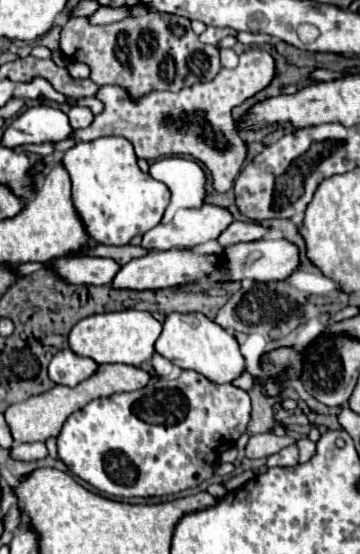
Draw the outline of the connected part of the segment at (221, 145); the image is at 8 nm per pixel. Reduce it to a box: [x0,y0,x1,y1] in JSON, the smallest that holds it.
[72,49,274,193]

